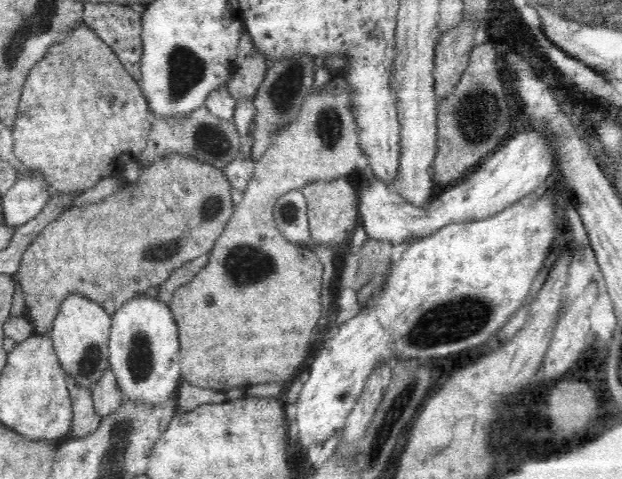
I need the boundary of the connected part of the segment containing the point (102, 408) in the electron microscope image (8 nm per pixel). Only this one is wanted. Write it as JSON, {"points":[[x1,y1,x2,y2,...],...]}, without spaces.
{"points":[[110,366,105,369,104,376,101,376,101,380,95,385,92,395,96,412,101,416,101,420,117,412,123,401,123,393]]}

